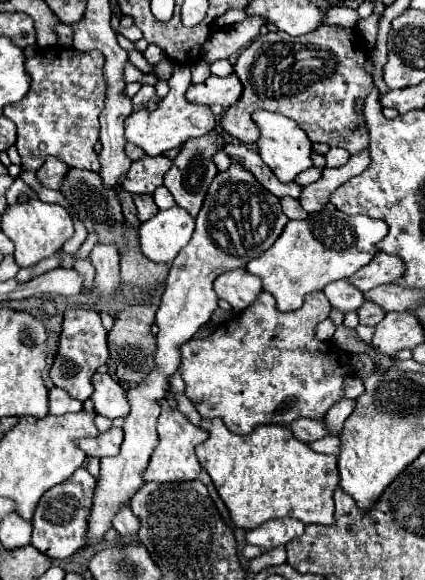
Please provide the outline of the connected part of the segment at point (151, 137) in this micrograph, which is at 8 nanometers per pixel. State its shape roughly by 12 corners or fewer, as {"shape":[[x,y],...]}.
{"shape":[[176,65],[156,111],[126,119],[126,139],[162,155],[216,127],[206,105],[184,93],[190,69]]}

